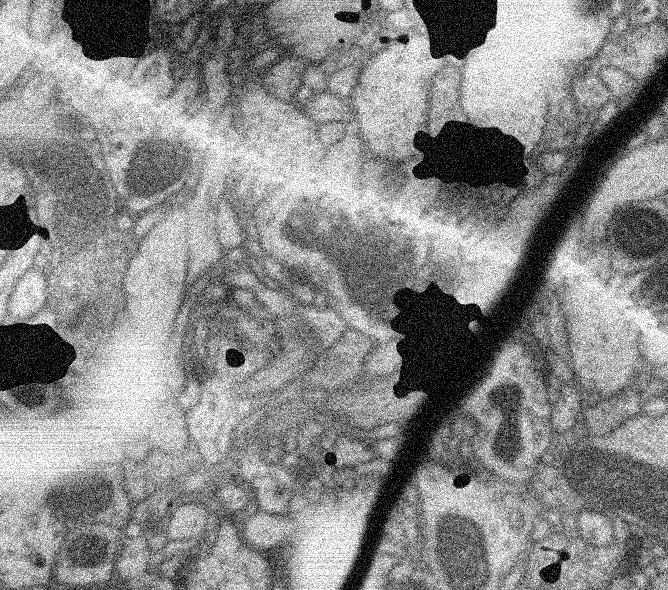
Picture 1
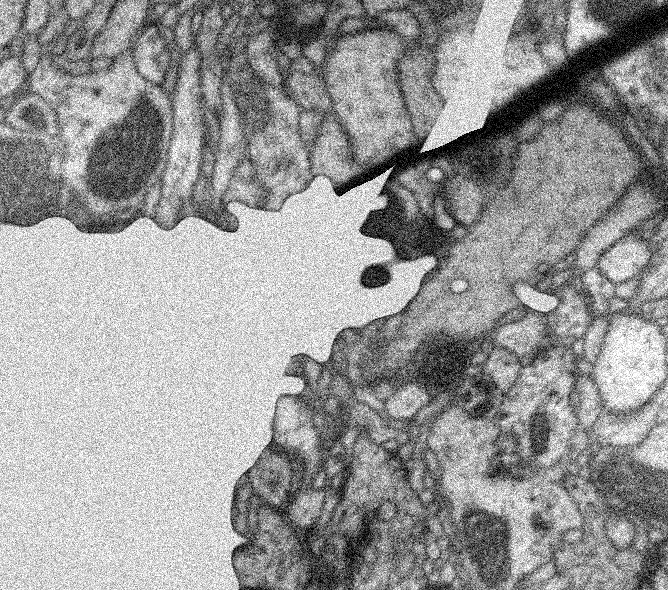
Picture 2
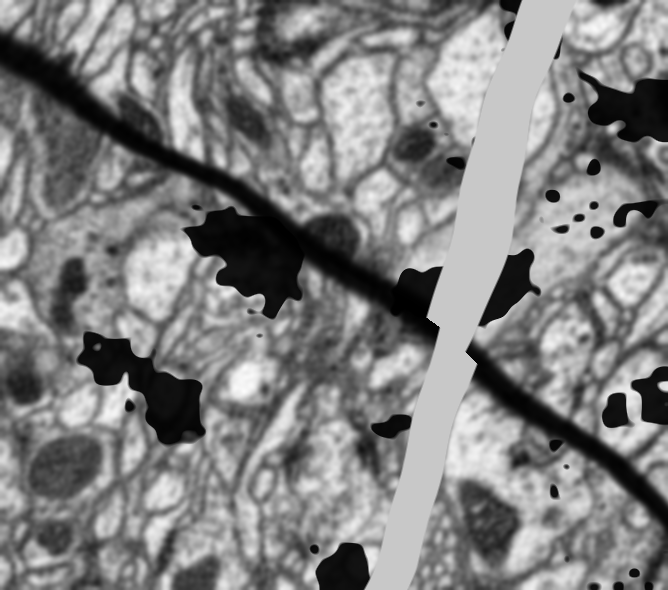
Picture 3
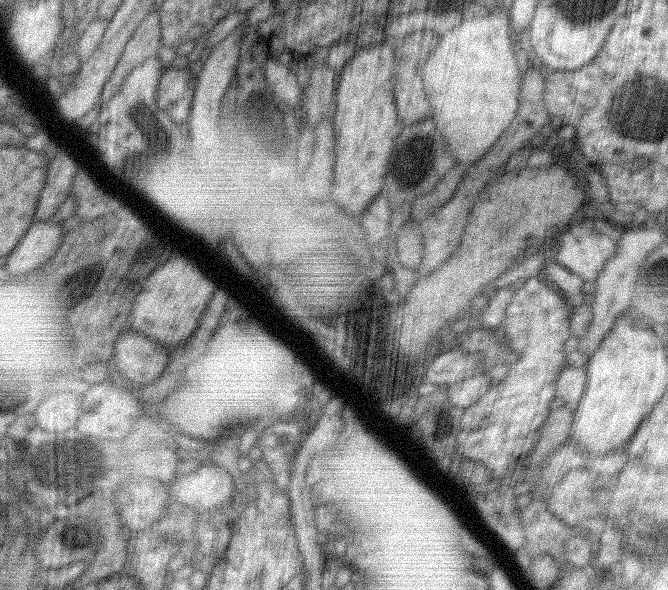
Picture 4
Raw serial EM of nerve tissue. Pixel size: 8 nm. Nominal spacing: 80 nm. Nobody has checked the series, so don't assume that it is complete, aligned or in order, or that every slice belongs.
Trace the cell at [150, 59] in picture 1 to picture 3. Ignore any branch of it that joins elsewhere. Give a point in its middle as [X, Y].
[145, 77]

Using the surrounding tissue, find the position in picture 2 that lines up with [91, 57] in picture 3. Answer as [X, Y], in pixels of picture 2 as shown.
[106, 34]

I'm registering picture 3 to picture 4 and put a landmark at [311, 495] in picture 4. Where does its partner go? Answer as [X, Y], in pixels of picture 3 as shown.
[258, 513]

